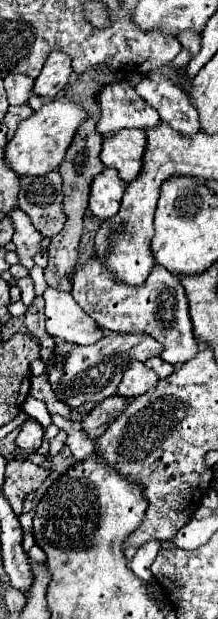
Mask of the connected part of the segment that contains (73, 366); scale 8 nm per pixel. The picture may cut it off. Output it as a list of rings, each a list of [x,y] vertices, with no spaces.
[[[110,334],[92,346],[74,346],[64,362],[64,376],[60,378],[60,400],[70,408],[78,408],[88,400],[102,402],[104,398],[116,394],[122,372],[130,366],[128,362],[146,362],[148,358],[160,354],[162,346],[158,340],[150,338],[150,334]]]

